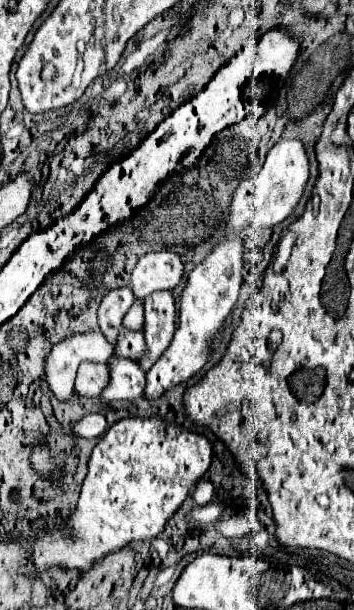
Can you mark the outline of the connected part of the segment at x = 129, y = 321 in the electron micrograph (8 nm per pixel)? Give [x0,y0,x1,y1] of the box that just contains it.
[122,304,144,330]

